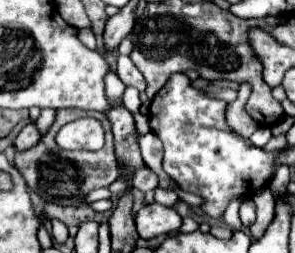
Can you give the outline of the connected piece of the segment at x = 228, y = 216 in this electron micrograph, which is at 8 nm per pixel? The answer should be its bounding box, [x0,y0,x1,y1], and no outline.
[223,195,245,229]

